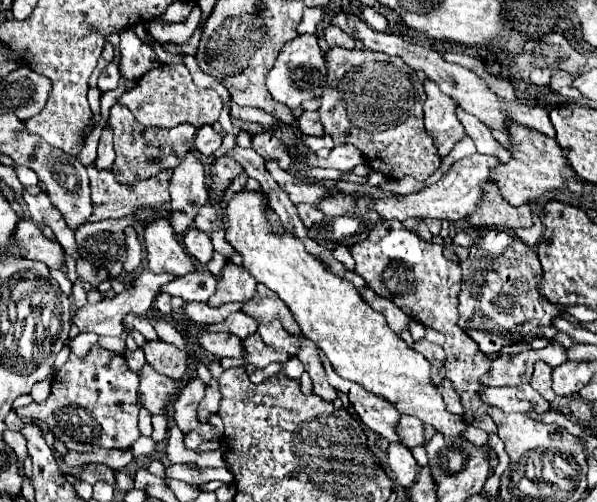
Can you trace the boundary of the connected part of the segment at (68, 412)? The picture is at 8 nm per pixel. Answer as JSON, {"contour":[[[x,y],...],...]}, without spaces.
{"contour":[[[94,345],[86,357],[76,357],[70,353],[68,361],[56,371],[52,379],[52,393],[44,403],[30,403],[28,407],[18,407],[16,415],[26,419],[38,419],[48,425],[56,439],[60,439],[68,451],[86,453],[98,447],[106,449],[128,449],[140,437],[138,431],[138,375],[130,371],[126,359],[120,353],[112,353]]]}

